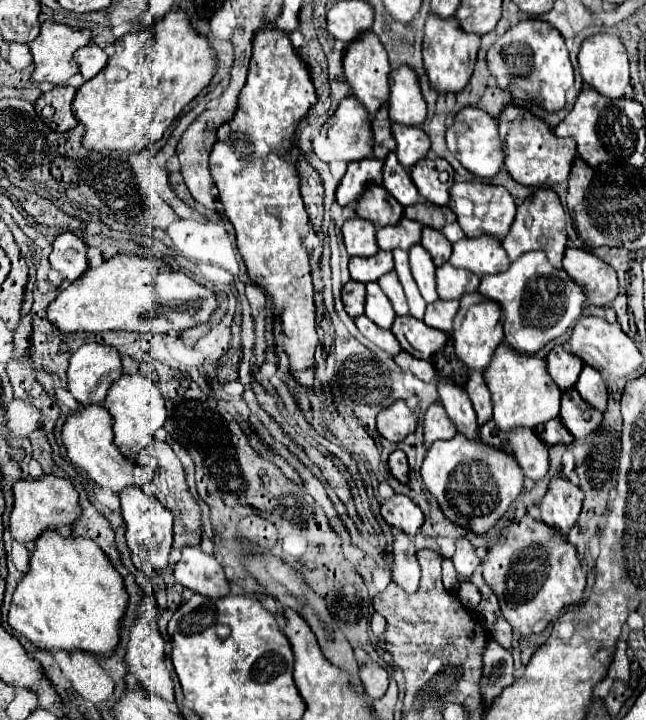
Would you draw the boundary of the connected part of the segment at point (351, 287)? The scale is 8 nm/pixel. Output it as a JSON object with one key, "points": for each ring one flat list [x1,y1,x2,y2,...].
{"points":[[349,281,343,287,343,305,349,317,359,317,363,315,363,305,365,305,365,285,357,281]]}

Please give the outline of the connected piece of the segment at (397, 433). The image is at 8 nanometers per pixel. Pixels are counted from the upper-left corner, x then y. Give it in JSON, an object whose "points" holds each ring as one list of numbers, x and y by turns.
{"points":[[395,401,385,411,377,415,377,431,381,437,397,443,403,441,409,433,413,433,417,427,415,411,409,409,403,401]]}

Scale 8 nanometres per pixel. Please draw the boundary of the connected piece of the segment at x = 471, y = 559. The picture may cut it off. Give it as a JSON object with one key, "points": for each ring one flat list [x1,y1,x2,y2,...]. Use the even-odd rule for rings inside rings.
{"points":[[459,539,455,545,457,545,457,551,455,551,455,555,453,555,455,571,457,571,459,577,471,579,473,571,475,571,477,565,479,565,479,557,477,557,473,545,471,545,467,539]]}

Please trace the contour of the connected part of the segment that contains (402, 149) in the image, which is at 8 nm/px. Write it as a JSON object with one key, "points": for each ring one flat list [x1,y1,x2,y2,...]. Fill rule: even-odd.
{"points":[[393,123,391,127,395,143,397,143,397,159,405,169,411,169,429,153,429,137,421,127,405,127]]}

